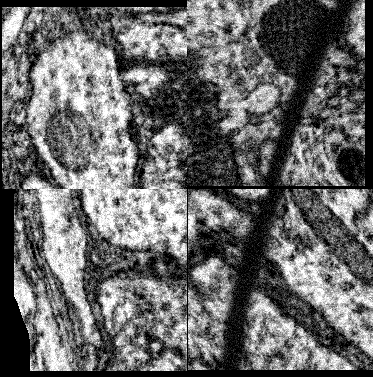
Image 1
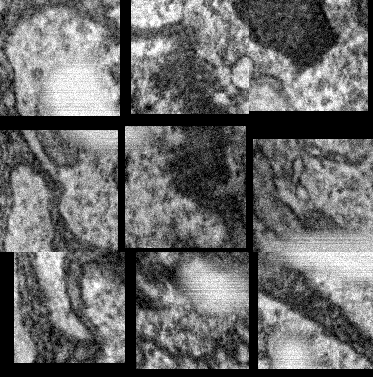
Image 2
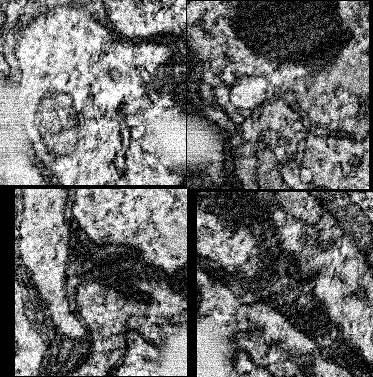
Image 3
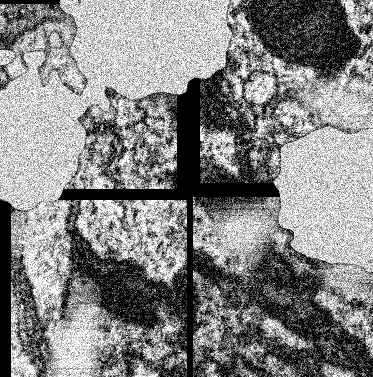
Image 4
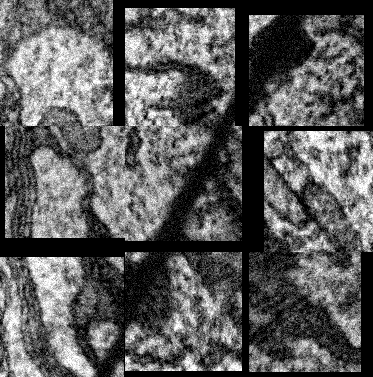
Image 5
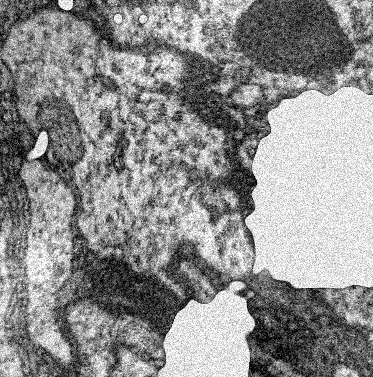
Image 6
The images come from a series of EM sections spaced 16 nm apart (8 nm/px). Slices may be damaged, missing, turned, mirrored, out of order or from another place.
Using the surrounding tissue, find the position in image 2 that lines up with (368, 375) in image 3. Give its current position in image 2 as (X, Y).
(370, 350)

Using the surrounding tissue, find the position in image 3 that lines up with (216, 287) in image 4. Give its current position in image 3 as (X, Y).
(226, 290)

